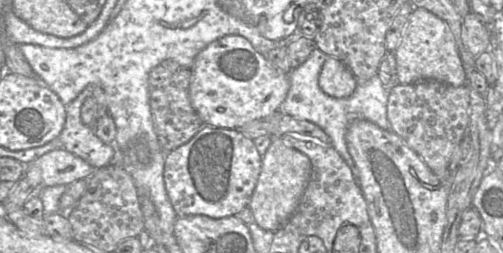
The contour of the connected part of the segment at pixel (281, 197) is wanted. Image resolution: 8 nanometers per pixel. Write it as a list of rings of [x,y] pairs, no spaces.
[[[273,137],[262,158],[261,173],[249,202],[255,222],[263,229],[276,232],[293,215],[311,177],[308,156]]]

